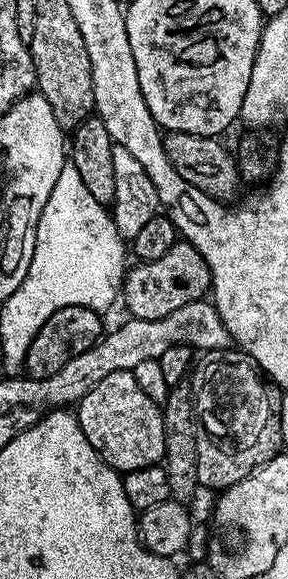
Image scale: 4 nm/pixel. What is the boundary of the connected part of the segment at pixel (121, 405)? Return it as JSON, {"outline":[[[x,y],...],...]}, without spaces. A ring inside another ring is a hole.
{"outline":[[[132,370],[112,372],[112,376],[104,376],[104,380],[100,380],[100,384],[96,384],[96,388],[92,388],[92,392],[88,392],[76,403],[76,413],[84,436],[88,436],[88,444],[92,444],[94,451],[113,470],[119,472],[139,470],[159,465],[165,459],[162,406],[153,402],[148,396],[148,392],[144,392],[144,388],[140,388],[140,384],[136,384],[136,376]]]}

